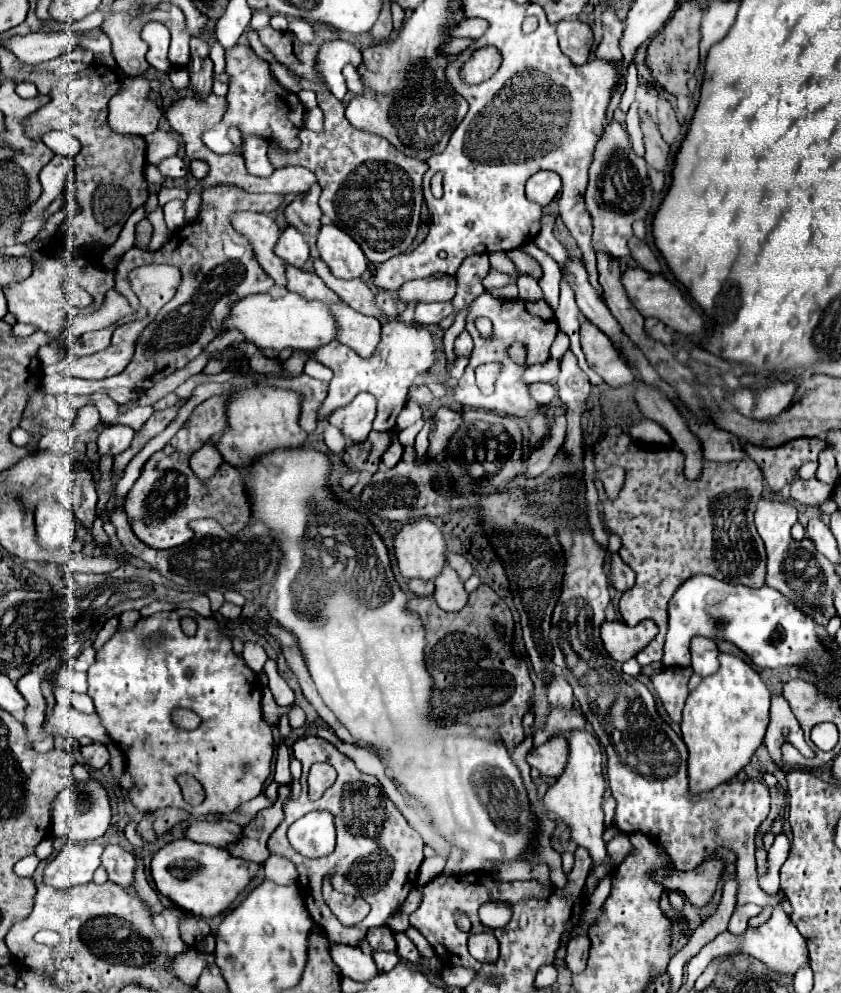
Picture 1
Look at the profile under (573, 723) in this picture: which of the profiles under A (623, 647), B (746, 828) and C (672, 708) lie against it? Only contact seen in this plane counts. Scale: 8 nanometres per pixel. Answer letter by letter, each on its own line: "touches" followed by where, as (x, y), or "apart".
A: apart
B: touches (583, 714)
C: apart

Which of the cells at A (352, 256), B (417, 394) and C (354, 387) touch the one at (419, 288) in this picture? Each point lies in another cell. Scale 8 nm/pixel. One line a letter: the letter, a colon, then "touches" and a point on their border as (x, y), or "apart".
A: apart
B: apart
C: touches (409, 303)

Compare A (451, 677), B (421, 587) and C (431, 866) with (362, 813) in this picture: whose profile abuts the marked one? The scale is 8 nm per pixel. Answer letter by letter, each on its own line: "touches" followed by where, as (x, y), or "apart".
A: apart
B: apart
C: touches (418, 871)

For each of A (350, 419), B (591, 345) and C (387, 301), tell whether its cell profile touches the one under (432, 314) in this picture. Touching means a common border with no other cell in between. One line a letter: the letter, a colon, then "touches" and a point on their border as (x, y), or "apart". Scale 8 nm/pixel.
A: apart
B: apart
C: apart

